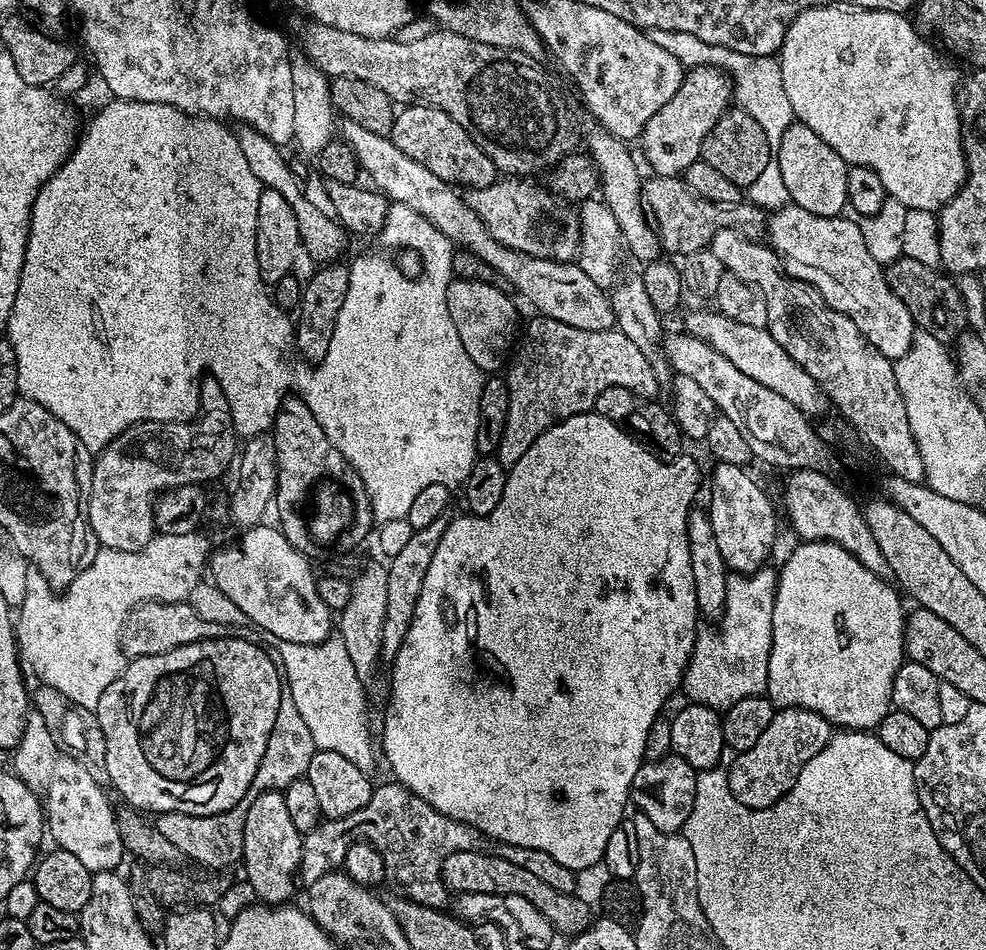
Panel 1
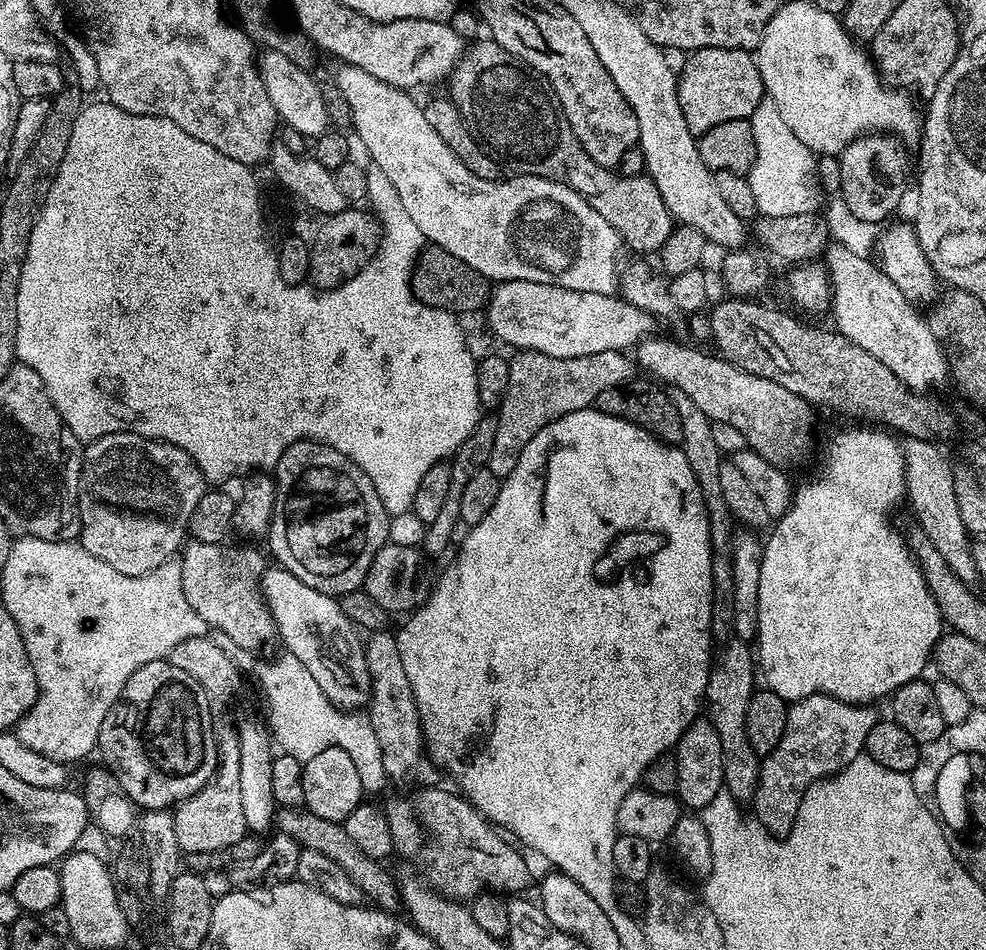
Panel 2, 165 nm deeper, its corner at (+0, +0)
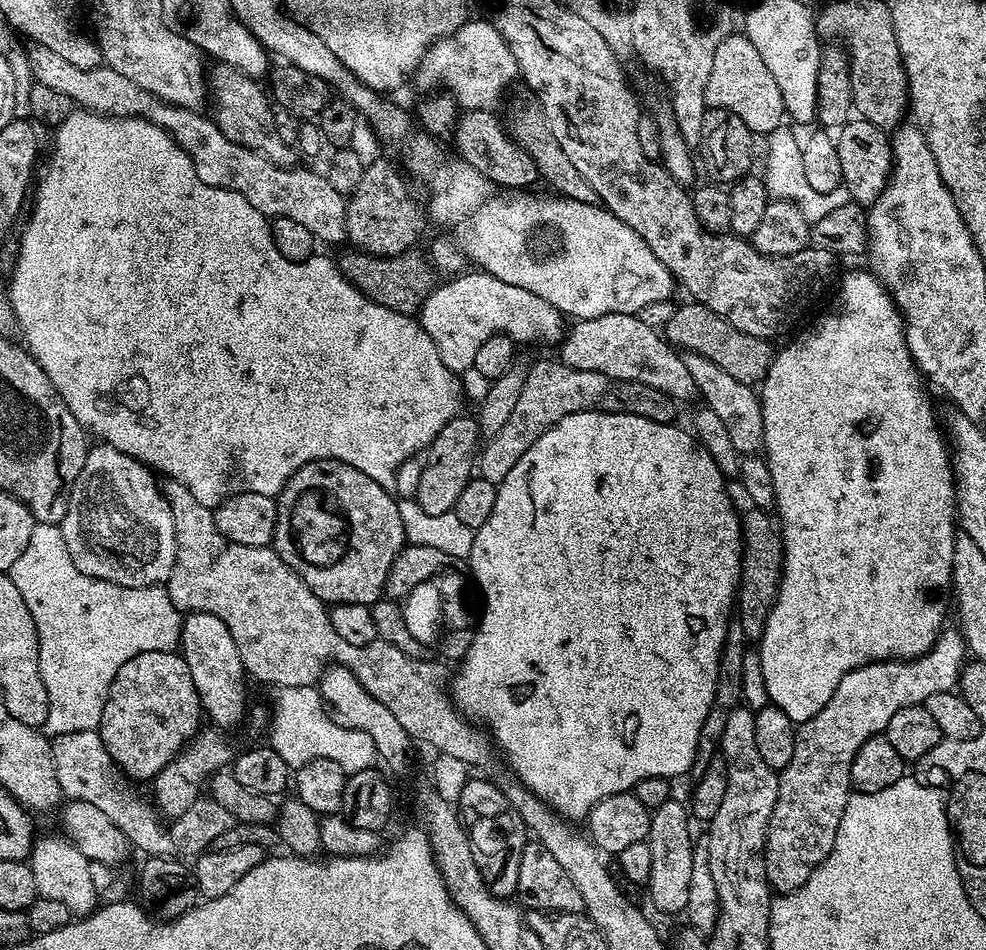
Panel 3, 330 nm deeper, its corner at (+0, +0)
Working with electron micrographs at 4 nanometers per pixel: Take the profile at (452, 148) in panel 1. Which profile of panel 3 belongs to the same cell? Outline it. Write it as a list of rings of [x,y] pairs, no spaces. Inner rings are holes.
[[[468,110],[457,119],[454,129],[457,150],[455,153],[459,159],[466,161],[474,170],[478,170],[478,174],[482,174],[501,189],[531,189],[528,187],[538,180],[534,162],[530,154],[526,154],[526,150],[522,150],[512,141],[501,117],[499,120],[494,113],[492,110]]]

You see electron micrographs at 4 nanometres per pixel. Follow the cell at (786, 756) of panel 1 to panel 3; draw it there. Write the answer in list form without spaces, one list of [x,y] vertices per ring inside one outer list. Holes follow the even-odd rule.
[[[945,627],[931,650],[915,660],[876,660],[850,670],[838,682],[830,702],[797,727],[794,754],[778,774],[778,802],[764,847],[769,889],[780,894],[798,890],[834,850],[834,838],[838,838],[838,826],[853,791],[850,766],[858,746],[866,738],[881,735],[890,718],[907,704],[923,704],[930,694],[951,692],[959,685],[960,671],[966,663],[966,645],[963,635],[952,628]]]

